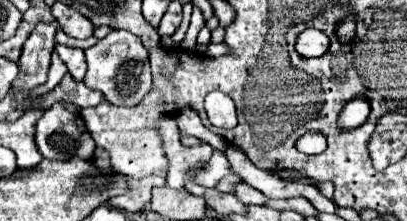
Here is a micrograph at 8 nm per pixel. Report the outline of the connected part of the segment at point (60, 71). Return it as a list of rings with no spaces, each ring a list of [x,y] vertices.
[[[53,51],[53,55],[51,55],[51,67],[49,67],[49,79],[47,79],[47,83],[45,85],[41,85],[41,87],[37,87],[37,89],[33,89],[31,93],[33,95],[45,95],[45,93],[49,93],[61,79],[63,79],[63,75],[67,73],[67,67],[65,67],[65,63],[61,61],[61,57]]]

